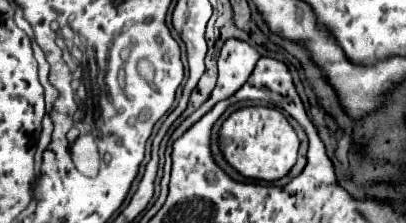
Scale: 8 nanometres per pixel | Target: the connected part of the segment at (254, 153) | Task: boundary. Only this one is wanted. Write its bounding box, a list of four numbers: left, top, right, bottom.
[219,106,299,182]

